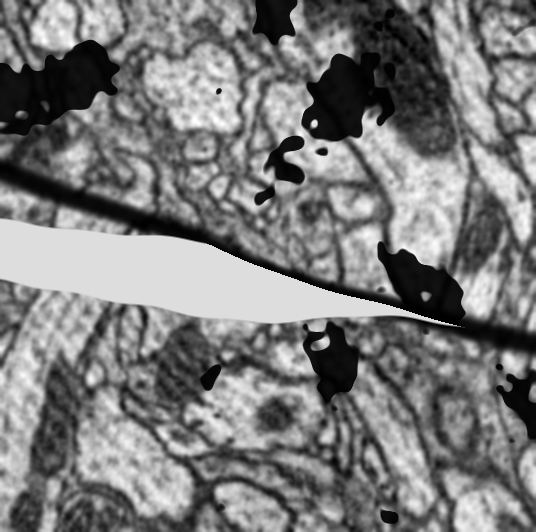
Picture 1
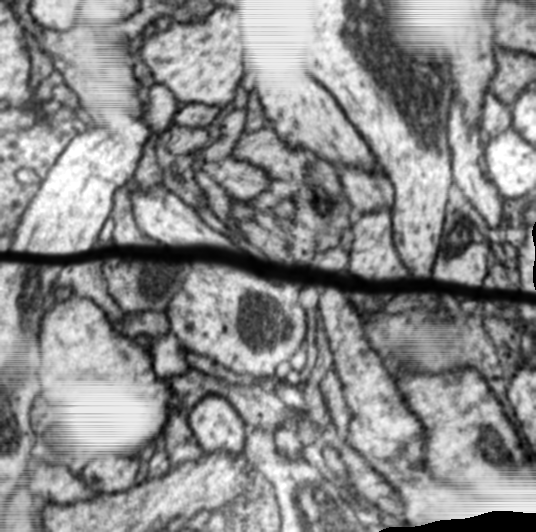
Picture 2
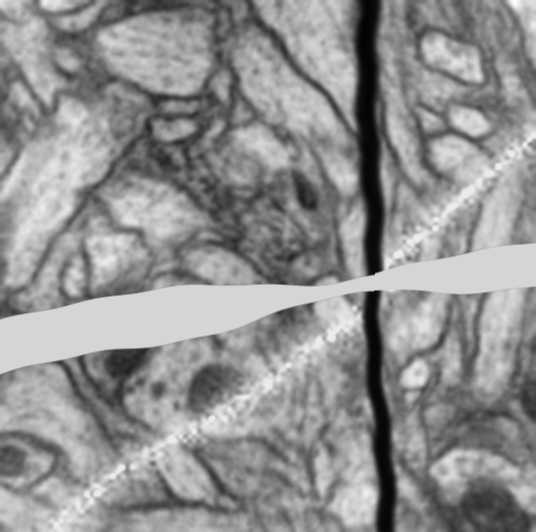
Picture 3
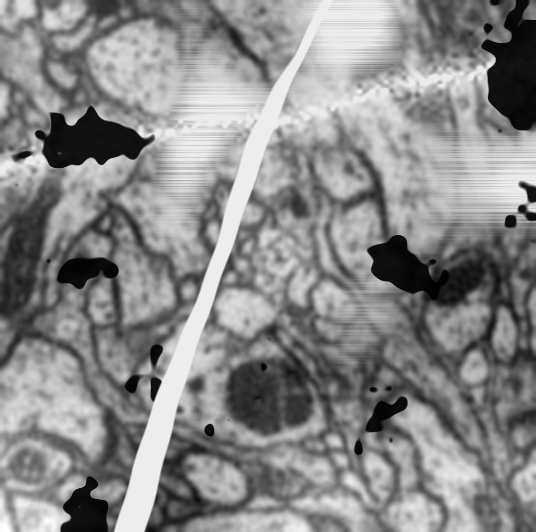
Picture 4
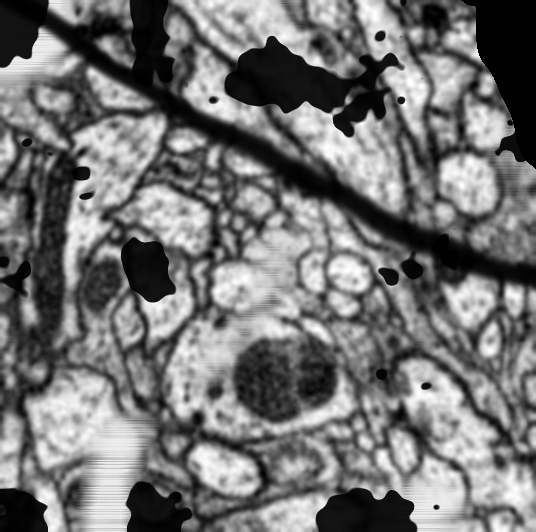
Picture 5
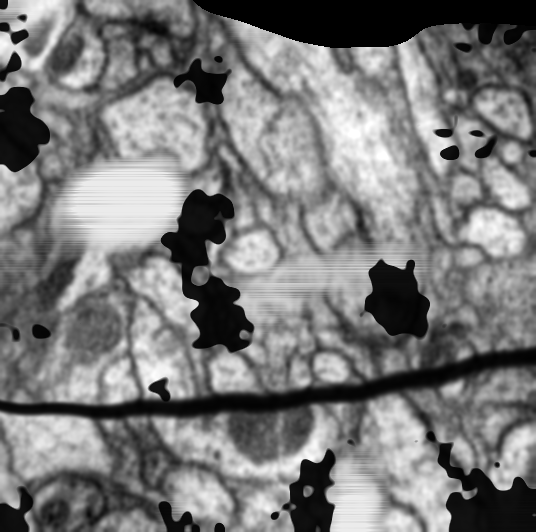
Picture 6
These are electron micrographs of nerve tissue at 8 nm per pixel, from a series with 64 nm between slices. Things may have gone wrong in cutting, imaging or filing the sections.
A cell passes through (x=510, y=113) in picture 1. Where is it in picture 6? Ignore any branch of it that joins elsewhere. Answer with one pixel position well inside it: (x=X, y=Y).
(x=464, y=189)

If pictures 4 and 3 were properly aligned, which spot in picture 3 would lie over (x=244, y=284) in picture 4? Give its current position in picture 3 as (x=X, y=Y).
(x=222, y=242)

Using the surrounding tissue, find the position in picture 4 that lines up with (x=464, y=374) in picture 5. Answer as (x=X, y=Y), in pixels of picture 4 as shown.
(x=444, y=404)

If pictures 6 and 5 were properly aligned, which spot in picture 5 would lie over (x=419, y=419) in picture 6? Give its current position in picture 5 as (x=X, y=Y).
(x=455, y=384)

